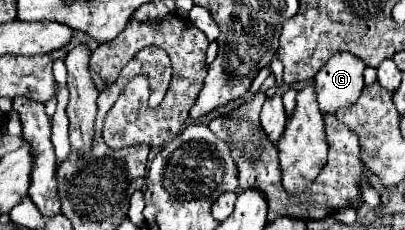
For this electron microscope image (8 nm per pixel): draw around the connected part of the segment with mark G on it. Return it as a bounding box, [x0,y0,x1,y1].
[315,52,365,112]

